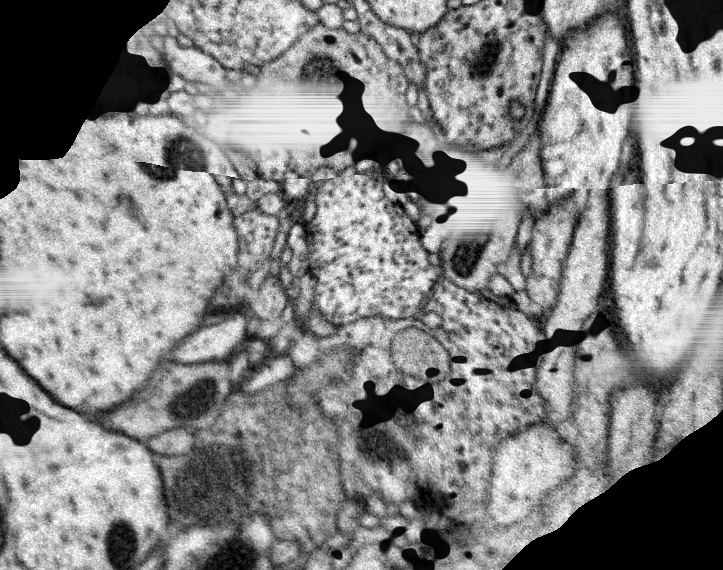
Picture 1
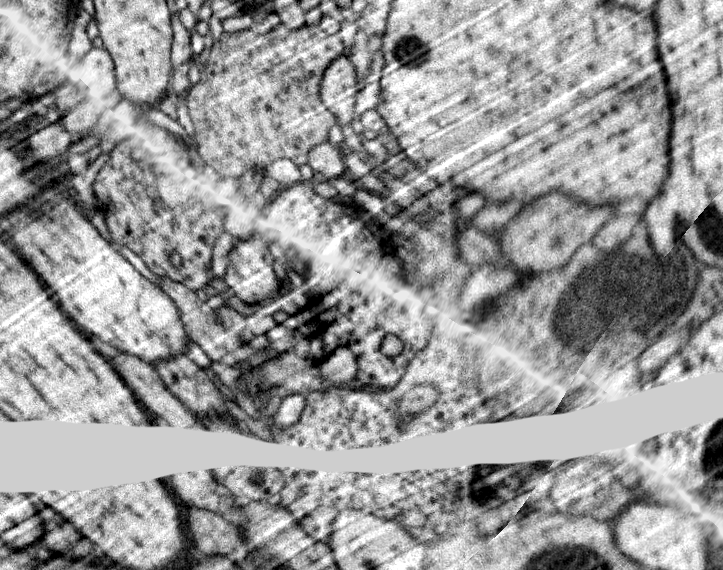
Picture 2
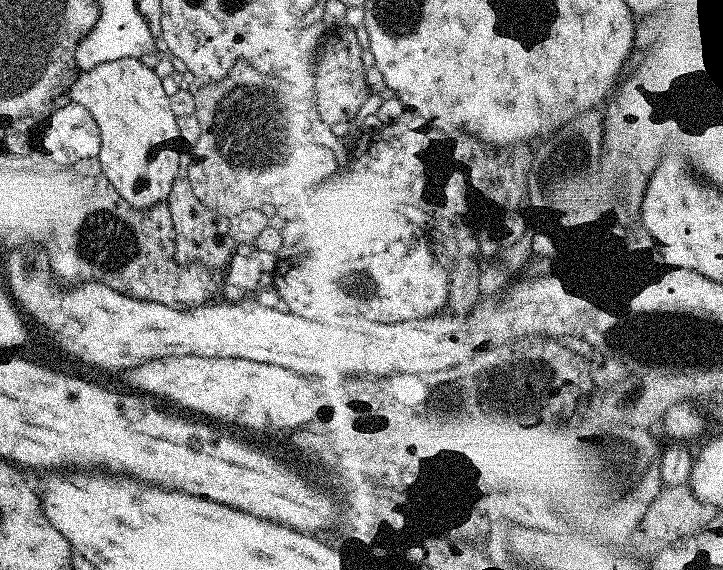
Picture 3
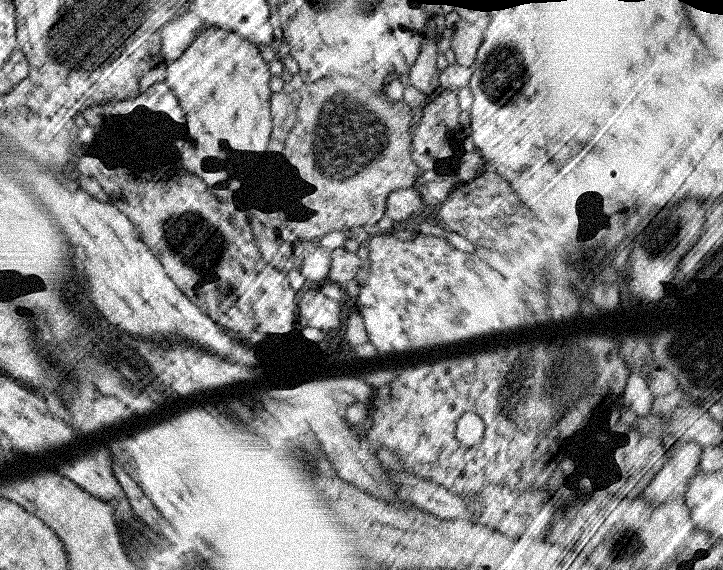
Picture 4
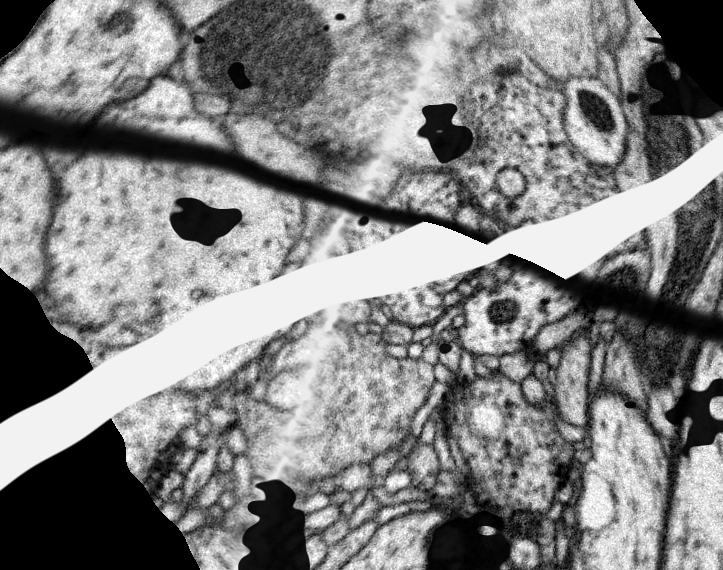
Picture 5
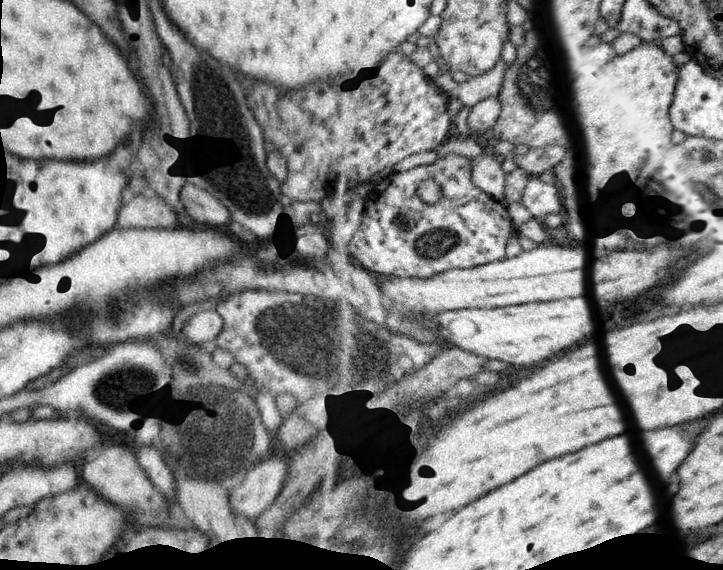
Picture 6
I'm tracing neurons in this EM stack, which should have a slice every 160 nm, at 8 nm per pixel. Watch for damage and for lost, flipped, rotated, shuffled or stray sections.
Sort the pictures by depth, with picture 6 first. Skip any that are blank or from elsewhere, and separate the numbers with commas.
6, 3, 4, 1, 2, 5

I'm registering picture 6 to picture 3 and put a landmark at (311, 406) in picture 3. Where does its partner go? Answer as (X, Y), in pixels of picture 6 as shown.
(515, 341)

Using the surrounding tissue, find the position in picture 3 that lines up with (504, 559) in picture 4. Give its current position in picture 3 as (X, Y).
(479, 545)

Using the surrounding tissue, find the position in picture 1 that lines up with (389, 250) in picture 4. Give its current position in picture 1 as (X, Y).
(340, 193)

